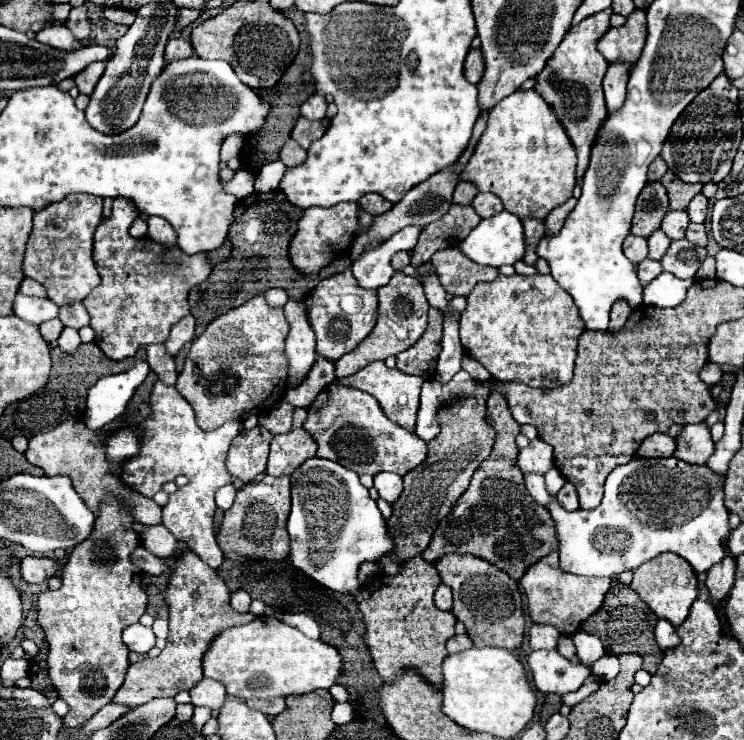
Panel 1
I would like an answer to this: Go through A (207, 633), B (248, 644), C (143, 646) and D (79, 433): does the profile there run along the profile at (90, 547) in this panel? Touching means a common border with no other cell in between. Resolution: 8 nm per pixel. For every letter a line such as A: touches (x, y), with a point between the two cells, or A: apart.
A: touches (122, 683)
B: apart
C: touches (122, 633)
D: touches (104, 497)

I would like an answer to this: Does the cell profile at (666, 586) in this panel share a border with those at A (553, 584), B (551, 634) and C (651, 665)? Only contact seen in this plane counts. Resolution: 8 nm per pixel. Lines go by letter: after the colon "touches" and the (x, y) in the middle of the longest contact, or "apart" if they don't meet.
A: apart
B: apart
C: touches (644, 601)

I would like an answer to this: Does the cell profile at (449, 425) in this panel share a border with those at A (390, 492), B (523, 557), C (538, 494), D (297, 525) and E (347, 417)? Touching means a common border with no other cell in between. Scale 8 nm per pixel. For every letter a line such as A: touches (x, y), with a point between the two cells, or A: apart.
A: touches (401, 491)
B: touches (473, 472)
C: apart
D: touches (389, 536)
E: touches (421, 462)

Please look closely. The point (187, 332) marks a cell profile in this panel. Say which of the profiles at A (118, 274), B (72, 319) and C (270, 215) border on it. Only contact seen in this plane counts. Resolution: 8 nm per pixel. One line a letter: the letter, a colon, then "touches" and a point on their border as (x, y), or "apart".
A: touches (173, 325)
B: apart
C: touches (194, 324)

